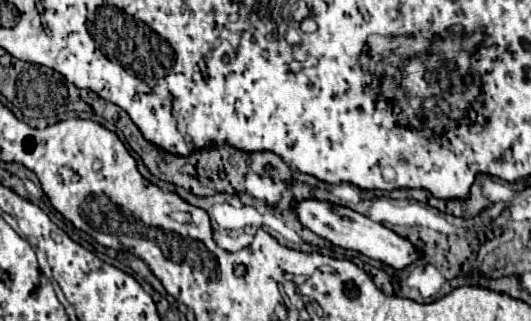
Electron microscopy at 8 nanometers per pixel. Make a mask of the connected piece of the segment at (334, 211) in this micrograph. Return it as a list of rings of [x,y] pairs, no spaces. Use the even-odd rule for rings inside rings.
[[[307,198],[307,200],[299,200],[293,204],[293,210],[299,218],[299,222],[303,226],[307,226],[309,230],[313,230],[317,236],[341,246],[341,248],[349,248],[349,250],[357,250],[369,258],[375,258],[375,260],[381,260],[397,270],[405,268],[407,264],[411,264],[413,260],[419,258],[419,252],[415,250],[415,246],[397,236],[393,230],[385,228],[383,224],[379,222],[373,222],[369,216],[363,216],[351,208],[345,208],[345,206],[337,206],[337,204],[331,204],[331,202],[323,202],[323,200],[315,200],[315,198]]]

